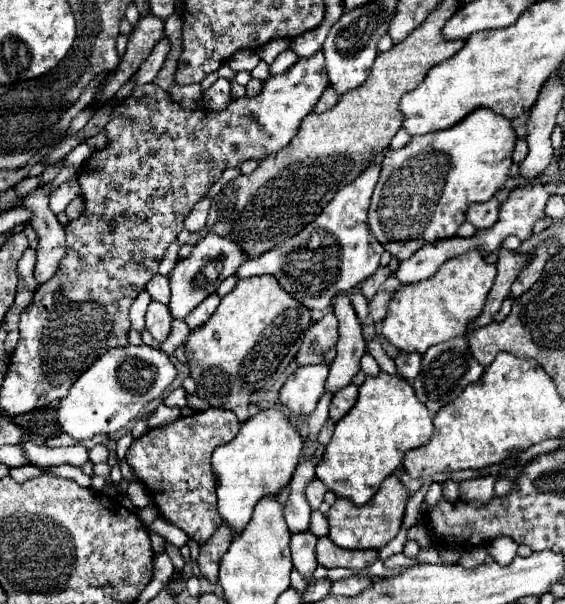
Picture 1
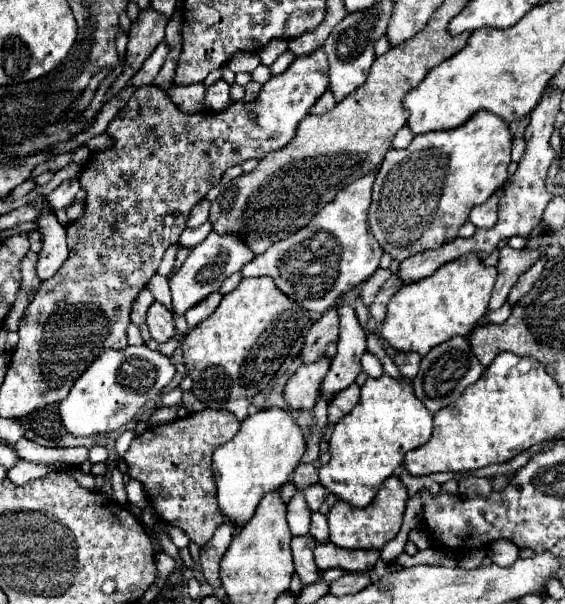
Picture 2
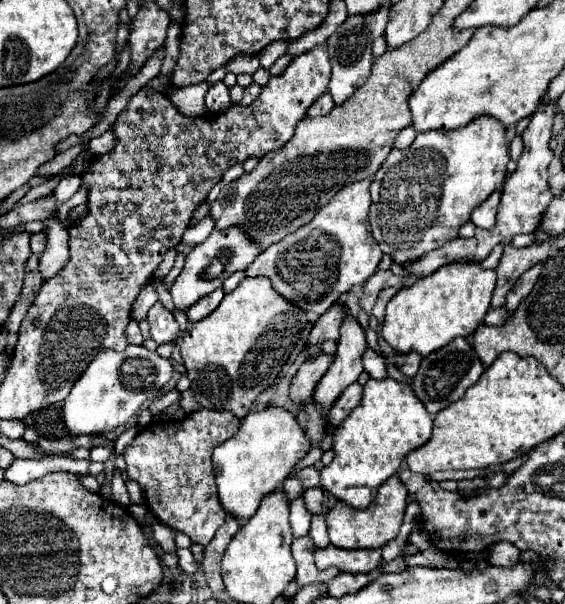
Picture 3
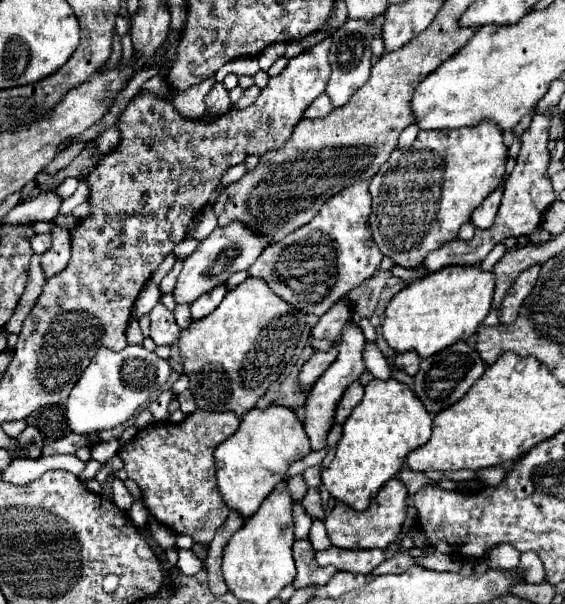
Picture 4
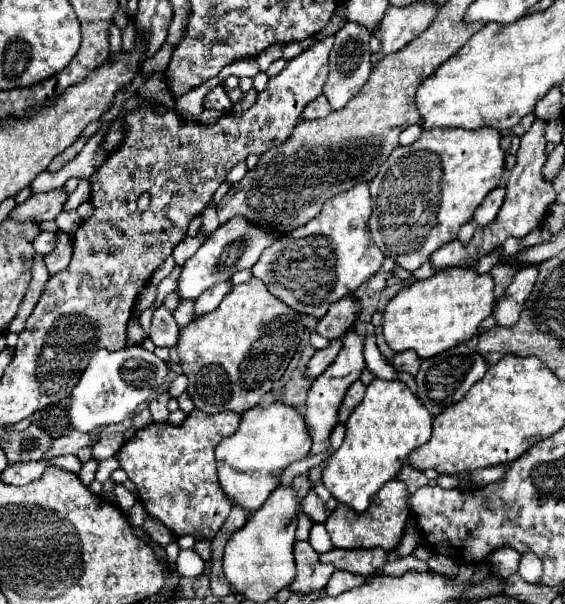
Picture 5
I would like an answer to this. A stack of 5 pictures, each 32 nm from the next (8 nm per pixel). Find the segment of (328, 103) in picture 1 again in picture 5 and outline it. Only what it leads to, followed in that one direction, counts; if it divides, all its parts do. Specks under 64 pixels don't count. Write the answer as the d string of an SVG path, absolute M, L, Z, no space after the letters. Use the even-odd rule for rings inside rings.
M318 96L314 102L310 102L310 104L304 108L302 118L308 118L308 120L326 118L330 112L332 112L332 108L330 108L330 104L328 104L328 98L326 98L326 96Z

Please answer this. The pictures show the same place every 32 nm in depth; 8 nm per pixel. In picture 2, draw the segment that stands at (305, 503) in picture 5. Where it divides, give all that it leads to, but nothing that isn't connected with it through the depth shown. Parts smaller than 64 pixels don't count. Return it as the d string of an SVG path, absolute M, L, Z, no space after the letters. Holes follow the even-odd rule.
M316 482L316 484L312 484L312 486L308 486L306 488L306 502L308 502L308 506L310 506L310 510L318 510L320 508L320 504L324 502L324 496L326 496L326 488L320 484L320 482Z

